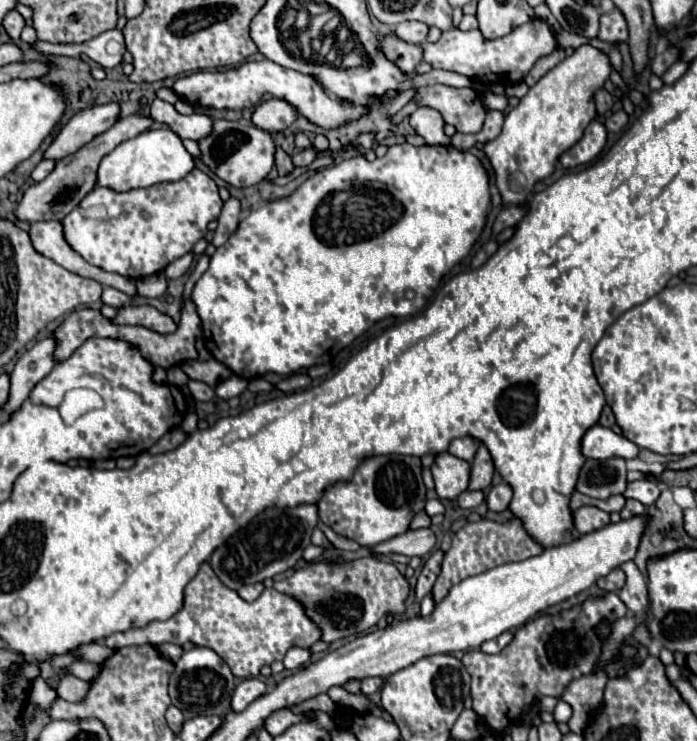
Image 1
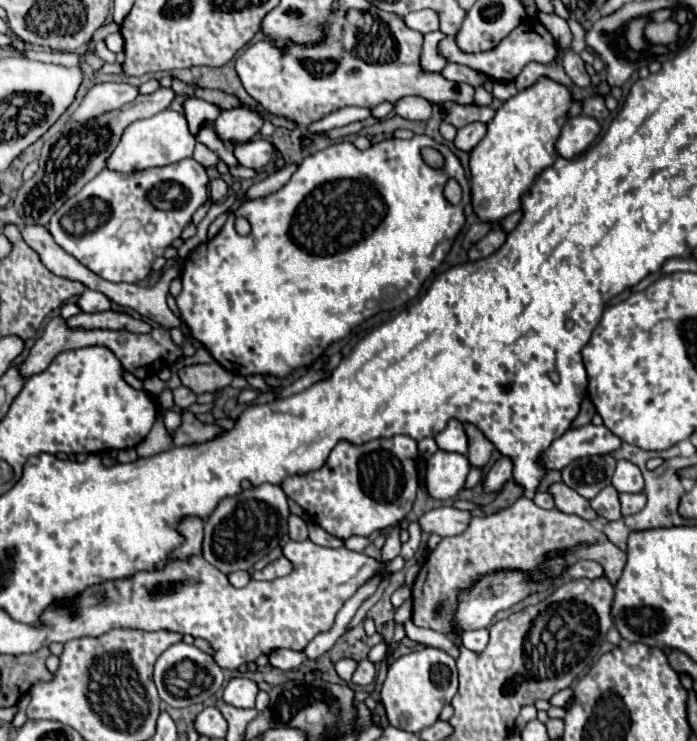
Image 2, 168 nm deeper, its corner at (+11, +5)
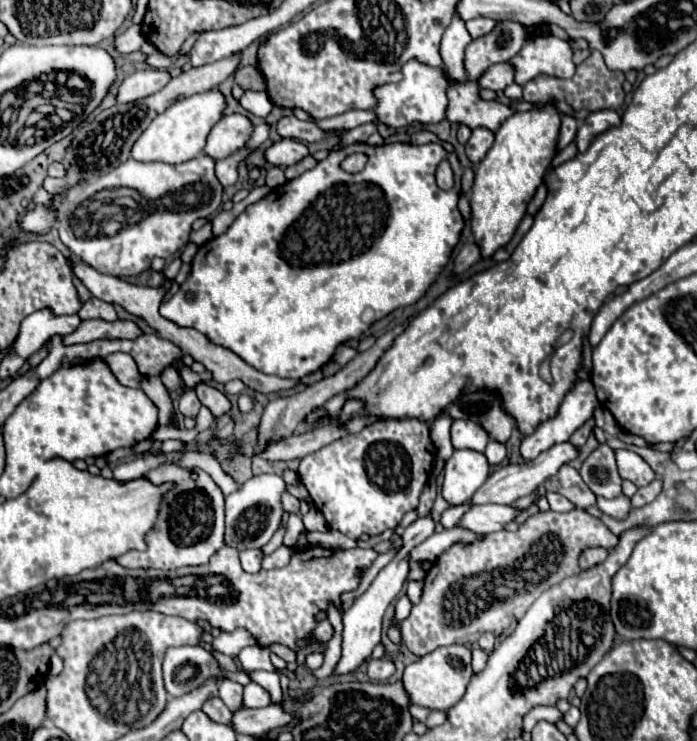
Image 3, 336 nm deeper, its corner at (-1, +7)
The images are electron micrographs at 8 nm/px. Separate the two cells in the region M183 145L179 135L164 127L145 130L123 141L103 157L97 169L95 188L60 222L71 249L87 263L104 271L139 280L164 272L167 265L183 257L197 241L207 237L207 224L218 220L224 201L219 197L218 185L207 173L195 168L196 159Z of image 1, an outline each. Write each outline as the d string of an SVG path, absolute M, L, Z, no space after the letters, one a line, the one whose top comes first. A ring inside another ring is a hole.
M168 127L145 130L128 141L123 141L103 157L97 169L95 188L104 187L114 190L115 193L125 193L134 189L145 189L157 183L181 181L196 165L196 159L183 145L182 138Z
M193 168L181 181L157 183L125 193L115 193L104 187L93 188L60 222L65 241L83 260L104 271L119 273L135 280L164 272L167 265L183 257L193 249L197 241L209 235L207 224L211 220L218 220L224 205L217 186L207 173Z

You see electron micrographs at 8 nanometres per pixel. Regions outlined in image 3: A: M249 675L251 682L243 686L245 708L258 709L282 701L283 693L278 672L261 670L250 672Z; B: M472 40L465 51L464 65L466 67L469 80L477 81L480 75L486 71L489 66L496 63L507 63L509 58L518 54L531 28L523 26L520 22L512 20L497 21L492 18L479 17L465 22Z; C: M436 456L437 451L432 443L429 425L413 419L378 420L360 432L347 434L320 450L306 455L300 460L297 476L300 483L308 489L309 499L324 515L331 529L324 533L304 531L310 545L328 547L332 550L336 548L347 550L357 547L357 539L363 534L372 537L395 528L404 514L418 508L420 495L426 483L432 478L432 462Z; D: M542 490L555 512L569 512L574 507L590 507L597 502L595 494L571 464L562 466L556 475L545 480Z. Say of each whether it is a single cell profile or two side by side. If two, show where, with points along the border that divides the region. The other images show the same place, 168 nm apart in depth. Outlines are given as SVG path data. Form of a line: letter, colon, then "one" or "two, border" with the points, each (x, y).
A: two, border (251, 681), (255, 681), (269, 693), (271, 702)
B: two, border (497, 21), (489, 31), (472, 39)
C: two, border (331, 530), (337, 529), (356, 540)
D: two, border (544, 491), (561, 493), (575, 506)

